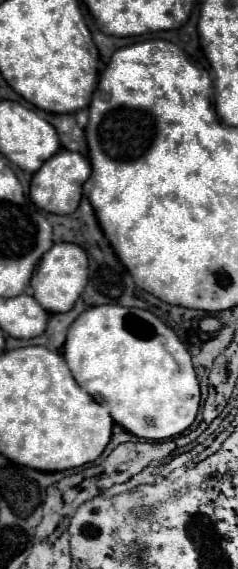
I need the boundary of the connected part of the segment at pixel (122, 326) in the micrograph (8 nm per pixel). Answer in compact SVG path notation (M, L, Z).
M117 304L87 308L71 326L63 346L67 366L77 384L105 406L111 418L131 434L147 440L165 440L187 430L199 410L199 382L186 344L155 314Z

